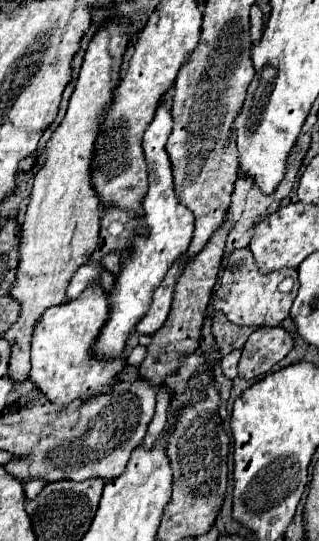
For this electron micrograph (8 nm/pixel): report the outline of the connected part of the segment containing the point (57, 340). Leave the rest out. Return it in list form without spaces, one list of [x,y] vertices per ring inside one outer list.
[[[91,282],[79,298],[61,306],[51,306],[41,314],[31,340],[31,372],[29,378],[35,386],[59,406],[69,404],[75,398],[91,398],[115,384],[115,376],[123,370],[123,358],[117,360],[93,360],[91,344],[97,338],[101,326],[107,320],[107,296],[101,284]]]

